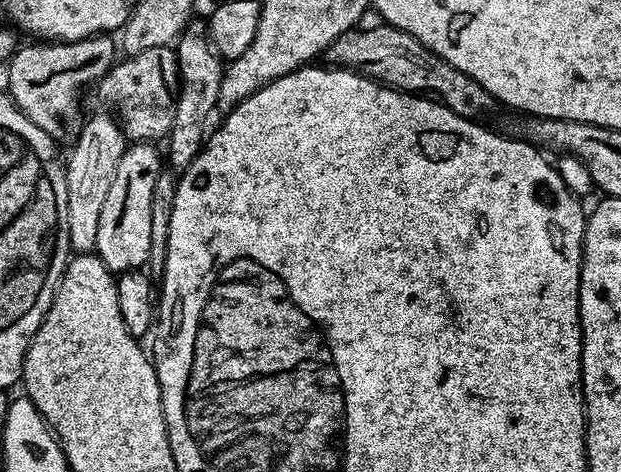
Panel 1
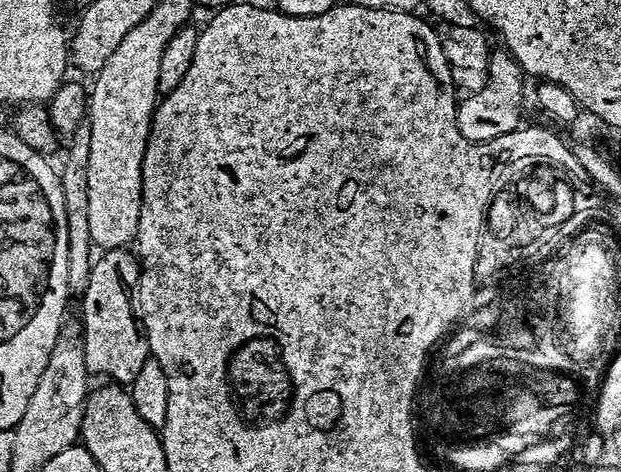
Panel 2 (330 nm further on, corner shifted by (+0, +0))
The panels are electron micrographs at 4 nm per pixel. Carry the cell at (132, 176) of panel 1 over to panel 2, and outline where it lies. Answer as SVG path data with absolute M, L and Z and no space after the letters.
M109 248L95 257L78 319L82 325L84 357L89 373L96 372L121 386L131 385L142 370L142 362L150 358L148 337L142 331L137 309L134 307L134 289L140 283L140 262L135 251L128 248Z

